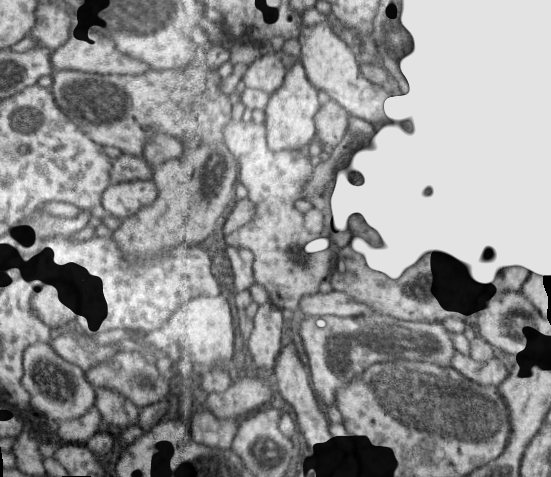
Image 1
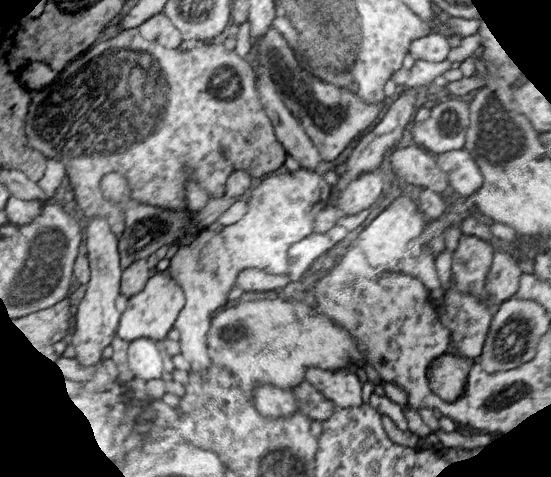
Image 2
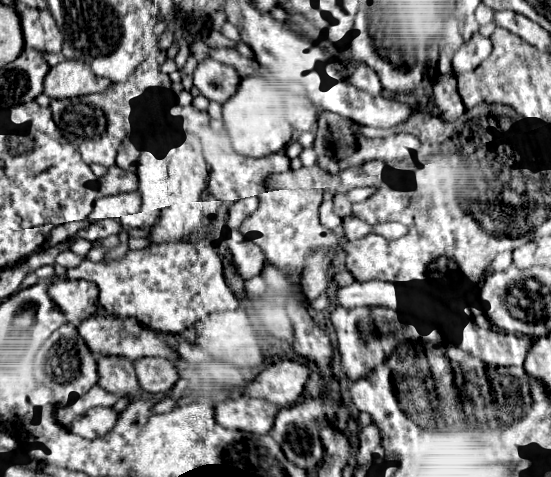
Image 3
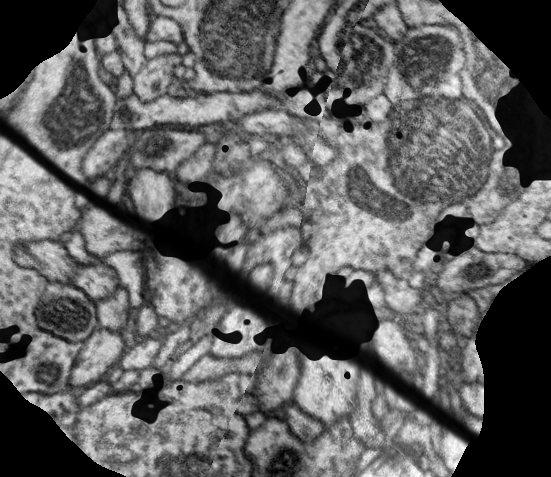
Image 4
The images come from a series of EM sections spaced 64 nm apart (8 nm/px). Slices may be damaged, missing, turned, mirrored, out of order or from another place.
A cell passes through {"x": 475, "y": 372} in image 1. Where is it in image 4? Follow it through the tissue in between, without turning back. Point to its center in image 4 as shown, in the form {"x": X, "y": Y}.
{"x": 306, "y": 13}

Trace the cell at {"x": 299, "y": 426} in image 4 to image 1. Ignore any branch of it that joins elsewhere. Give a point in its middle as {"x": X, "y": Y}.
{"x": 161, "y": 147}

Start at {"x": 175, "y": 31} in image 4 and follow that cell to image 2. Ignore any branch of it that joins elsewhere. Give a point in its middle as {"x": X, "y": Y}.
{"x": 433, "y": 48}

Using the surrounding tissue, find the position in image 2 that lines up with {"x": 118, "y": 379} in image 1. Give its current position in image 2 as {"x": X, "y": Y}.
{"x": 483, "y": 281}

